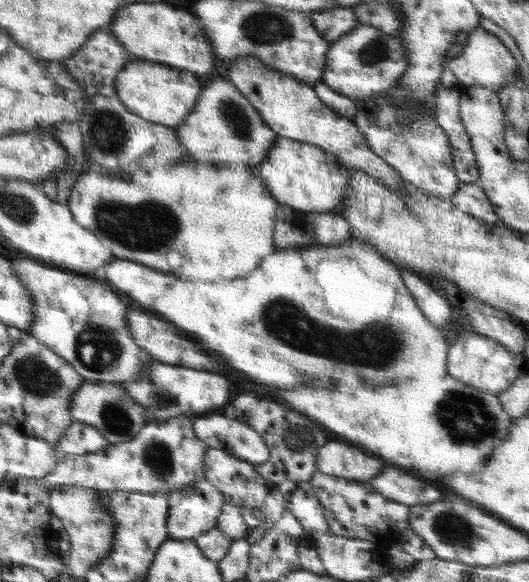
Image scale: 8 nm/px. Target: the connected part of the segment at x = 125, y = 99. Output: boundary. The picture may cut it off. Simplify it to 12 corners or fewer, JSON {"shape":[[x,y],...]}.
{"shape":[[140,59],[115,82],[128,112],[174,128],[203,86],[192,73]]}

